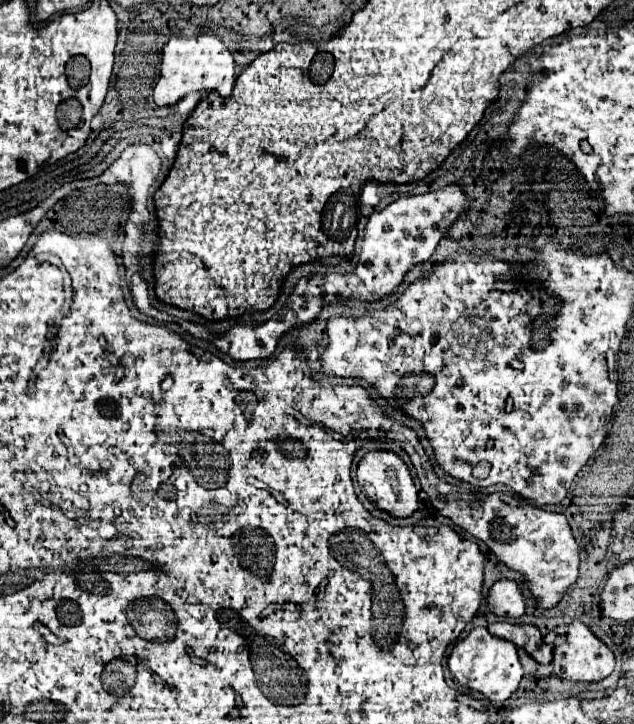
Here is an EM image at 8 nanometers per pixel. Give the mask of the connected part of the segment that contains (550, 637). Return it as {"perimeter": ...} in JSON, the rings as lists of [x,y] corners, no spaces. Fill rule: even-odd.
{"perimeter":[[[573,619],[569,625],[559,625],[545,635],[545,643],[553,645],[553,669],[555,675],[573,681],[601,681],[615,667],[613,651],[581,621]]]}

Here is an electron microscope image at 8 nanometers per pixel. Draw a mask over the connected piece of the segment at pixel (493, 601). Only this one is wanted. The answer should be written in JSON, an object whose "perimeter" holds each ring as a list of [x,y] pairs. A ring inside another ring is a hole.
{"perimeter":[[[501,579],[497,581],[487,597],[489,609],[503,617],[521,617],[525,613],[525,597],[517,581]]]}

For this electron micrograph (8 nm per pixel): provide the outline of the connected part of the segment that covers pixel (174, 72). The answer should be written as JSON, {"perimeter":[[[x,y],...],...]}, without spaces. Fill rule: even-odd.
{"perimeter":[[[173,35],[163,47],[161,77],[153,89],[157,105],[173,105],[191,91],[217,91],[229,97],[235,85],[235,61],[231,51],[215,35]]]}

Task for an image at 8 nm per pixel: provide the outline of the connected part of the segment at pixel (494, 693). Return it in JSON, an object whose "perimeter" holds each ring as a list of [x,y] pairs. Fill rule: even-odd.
{"perimeter":[[[475,627],[465,639],[457,641],[449,655],[449,671],[455,677],[457,673],[463,673],[467,677],[467,687],[473,691],[483,693],[491,701],[505,701],[509,699],[523,677],[523,667],[517,657],[517,647],[511,641],[503,641],[495,635],[491,635],[485,627]]]}

